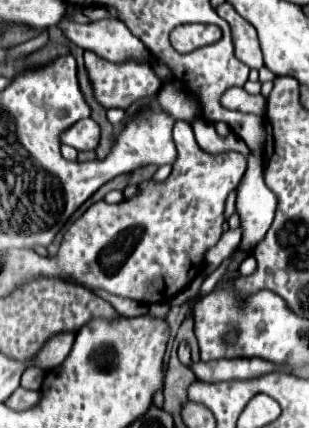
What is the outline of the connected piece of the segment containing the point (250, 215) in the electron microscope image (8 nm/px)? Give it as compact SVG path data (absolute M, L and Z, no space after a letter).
M250 154L248 170L236 188L236 210L240 214L240 224L246 226L246 234L242 236L240 244L242 252L250 252L252 246L256 246L264 238L274 218L276 198L266 186L262 174L262 160Z

